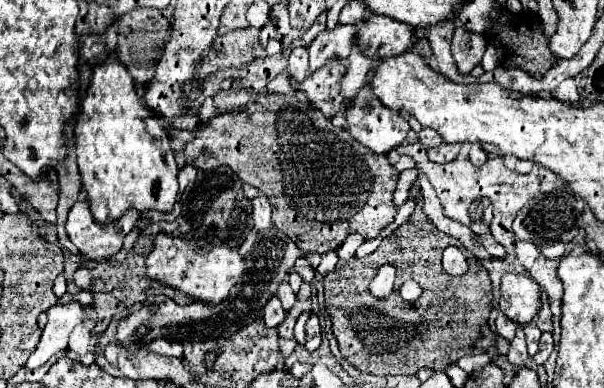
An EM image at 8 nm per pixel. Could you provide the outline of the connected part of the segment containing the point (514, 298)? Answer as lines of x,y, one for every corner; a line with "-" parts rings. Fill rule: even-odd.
507,273
501,279
499,309
515,323
527,325
541,309
541,289
529,275

